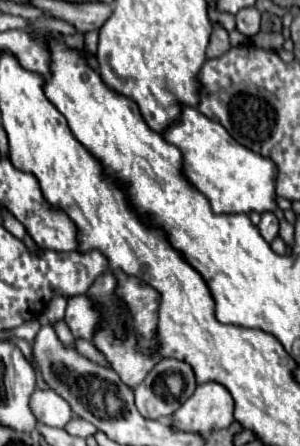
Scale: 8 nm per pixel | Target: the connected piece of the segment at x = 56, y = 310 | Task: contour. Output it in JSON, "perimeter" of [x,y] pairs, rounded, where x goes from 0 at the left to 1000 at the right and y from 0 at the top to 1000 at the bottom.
{"perimeter":[[[177,664],[170,677],[157,682],[150,709],[137,709],[130,722],[137,726],[170,726],[170,722],[210,713],[217,709],[217,691],[223,691],[223,668],[217,664]]]}

